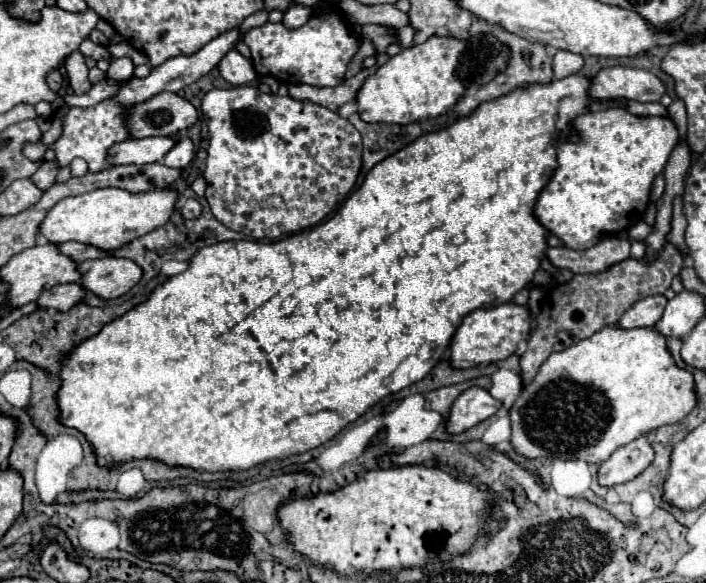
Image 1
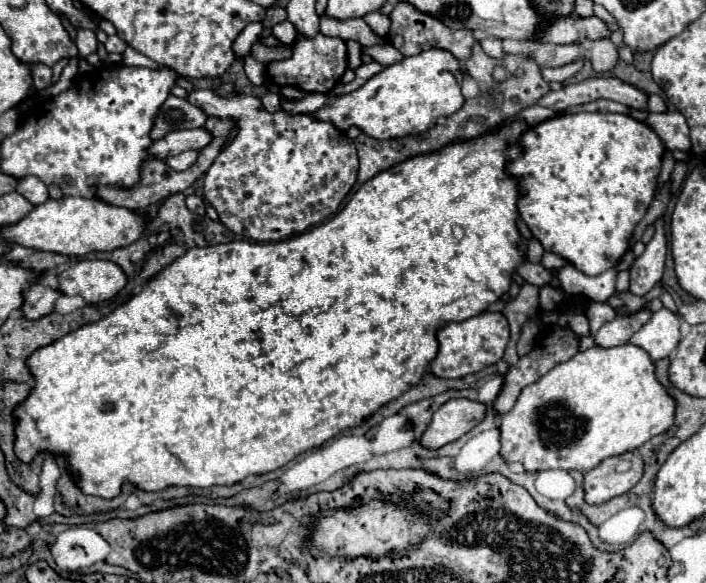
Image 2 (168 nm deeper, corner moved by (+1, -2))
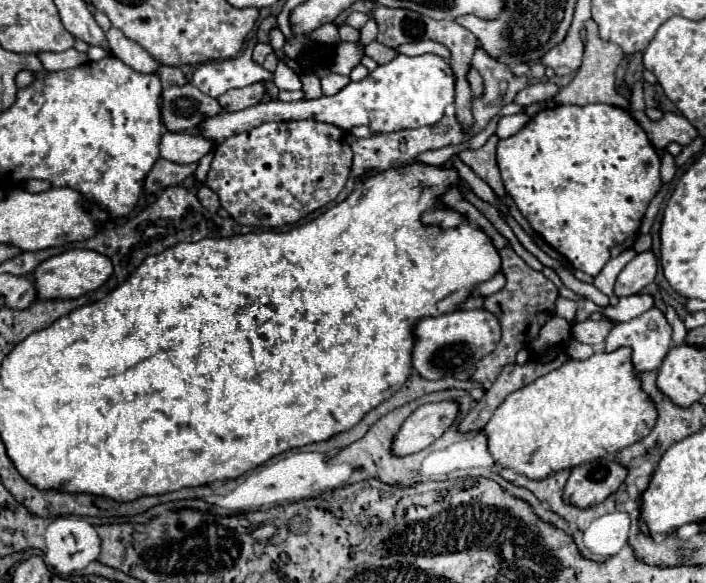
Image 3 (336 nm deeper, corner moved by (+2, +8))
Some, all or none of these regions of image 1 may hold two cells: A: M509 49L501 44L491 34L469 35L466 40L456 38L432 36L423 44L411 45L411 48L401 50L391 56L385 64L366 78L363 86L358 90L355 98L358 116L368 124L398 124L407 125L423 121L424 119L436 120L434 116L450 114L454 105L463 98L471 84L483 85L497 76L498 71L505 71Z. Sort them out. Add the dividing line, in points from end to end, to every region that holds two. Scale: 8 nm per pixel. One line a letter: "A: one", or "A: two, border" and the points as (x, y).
A: one

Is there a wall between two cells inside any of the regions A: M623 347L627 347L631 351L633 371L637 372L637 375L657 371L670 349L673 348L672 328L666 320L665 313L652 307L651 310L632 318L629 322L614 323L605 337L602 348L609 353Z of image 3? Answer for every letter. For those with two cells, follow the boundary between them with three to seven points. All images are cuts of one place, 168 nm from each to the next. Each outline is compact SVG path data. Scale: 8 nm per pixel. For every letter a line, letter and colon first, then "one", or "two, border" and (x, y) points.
A: one

